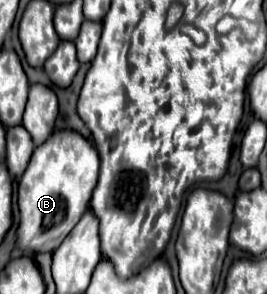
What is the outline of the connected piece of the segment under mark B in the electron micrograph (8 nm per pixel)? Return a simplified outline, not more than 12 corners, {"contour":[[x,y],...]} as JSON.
{"contour":[[59,130],[19,182],[17,248],[53,252],[89,210],[99,154]]}

